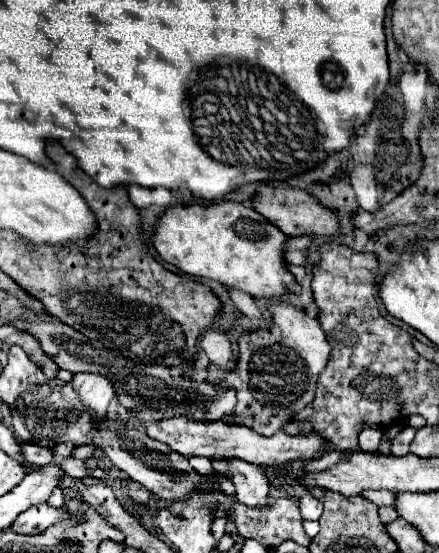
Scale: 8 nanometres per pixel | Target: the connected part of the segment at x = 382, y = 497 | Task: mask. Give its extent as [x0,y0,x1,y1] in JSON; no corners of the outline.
[362,490,394,506]

